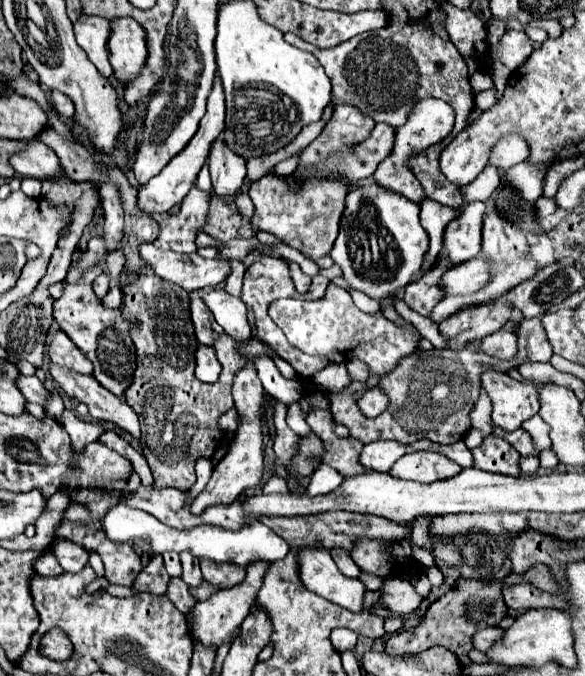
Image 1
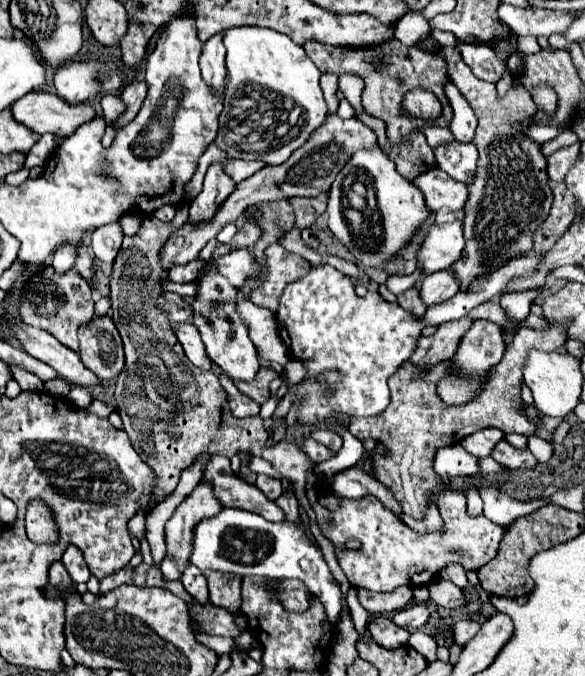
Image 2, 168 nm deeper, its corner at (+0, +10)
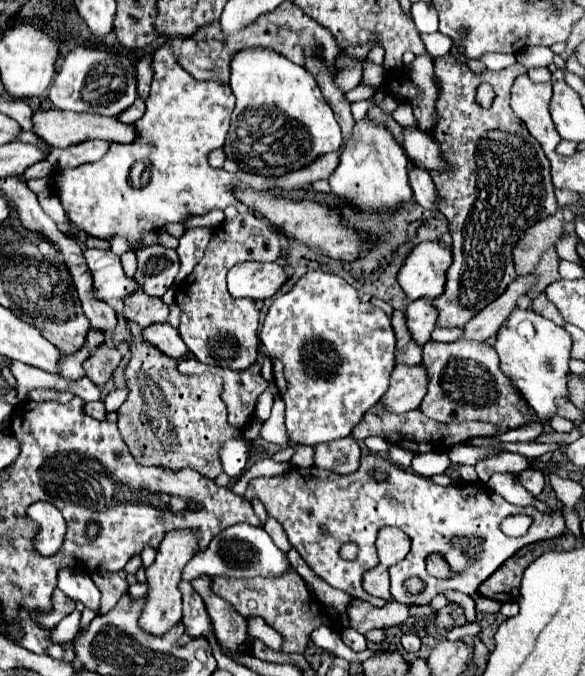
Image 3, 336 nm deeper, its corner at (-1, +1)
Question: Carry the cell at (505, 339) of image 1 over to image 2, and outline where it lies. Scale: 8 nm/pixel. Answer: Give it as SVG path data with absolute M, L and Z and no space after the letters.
M474 321L472 327L464 333L462 341L458 343L454 357L450 359L452 363L450 373L438 381L440 401L444 401L446 405L462 405L474 401L474 397L478 397L478 393L482 393L484 389L484 379L488 377L492 367L498 365L502 355L504 355L504 333L500 325L492 321Z

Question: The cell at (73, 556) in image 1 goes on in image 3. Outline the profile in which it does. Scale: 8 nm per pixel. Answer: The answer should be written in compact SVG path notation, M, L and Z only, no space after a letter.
M63 568L59 572L59 584L57 584L69 598L83 602L87 608L99 610L99 590L95 588L93 580L81 572L81 570L71 570Z

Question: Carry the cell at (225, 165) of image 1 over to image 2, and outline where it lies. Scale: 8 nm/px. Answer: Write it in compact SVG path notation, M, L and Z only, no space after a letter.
M222 163L210 165L204 177L202 193L190 203L190 217L188 223L206 223L214 217L222 201L234 191L234 181L224 173Z

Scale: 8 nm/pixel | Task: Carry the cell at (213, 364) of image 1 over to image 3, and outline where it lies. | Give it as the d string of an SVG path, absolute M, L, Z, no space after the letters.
M169 324L147 326L143 330L143 338L147 338L147 342L151 342L153 346L157 346L161 352L165 352L167 356L171 356L175 360L183 360L189 356L189 348L183 342L183 338L179 336L179 330L175 330Z

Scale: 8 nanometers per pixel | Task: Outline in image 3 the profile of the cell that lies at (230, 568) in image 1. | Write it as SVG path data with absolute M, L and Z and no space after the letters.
M195 578L191 582L195 590L203 596L207 612L215 626L217 642L229 652L243 652L243 644L249 640L245 618L211 588L211 578Z

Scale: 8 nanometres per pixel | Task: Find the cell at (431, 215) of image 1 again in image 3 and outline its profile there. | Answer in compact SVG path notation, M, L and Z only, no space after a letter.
M411 168L409 184L413 188L415 202L419 202L427 210L439 210L439 190L427 170Z

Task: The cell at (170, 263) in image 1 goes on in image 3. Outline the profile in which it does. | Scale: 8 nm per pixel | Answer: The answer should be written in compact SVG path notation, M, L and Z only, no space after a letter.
M243 262L229 270L229 292L239 298L271 298L289 278L291 270L275 262Z

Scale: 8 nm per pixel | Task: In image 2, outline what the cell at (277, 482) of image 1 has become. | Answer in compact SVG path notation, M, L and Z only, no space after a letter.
M258 474L256 479L256 487L266 493L268 499L278 499L282 495L282 481L274 479L270 475Z

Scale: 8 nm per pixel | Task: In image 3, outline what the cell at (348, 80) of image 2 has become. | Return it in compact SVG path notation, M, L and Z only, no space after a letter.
M365 66L363 68L363 78L359 84L371 86L371 88L381 88L385 82L385 70L381 66Z

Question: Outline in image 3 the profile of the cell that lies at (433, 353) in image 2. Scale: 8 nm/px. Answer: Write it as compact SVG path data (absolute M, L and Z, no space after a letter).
M397 364L391 374L391 386L383 394L381 402L395 414L403 414L421 406L429 386L429 374L425 364L407 366Z

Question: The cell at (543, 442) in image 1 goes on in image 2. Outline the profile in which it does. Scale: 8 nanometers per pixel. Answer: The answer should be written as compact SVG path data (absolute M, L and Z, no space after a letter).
M530 437L528 439L528 449L536 455L538 463L546 463L552 457L552 443L538 439L538 437Z

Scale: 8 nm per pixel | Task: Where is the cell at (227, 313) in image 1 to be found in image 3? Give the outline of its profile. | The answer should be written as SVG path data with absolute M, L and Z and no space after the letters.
M87 248L85 260L93 274L95 296L103 298L111 308L115 308L117 314L123 314L123 300L133 292L143 290L141 284L125 276L119 256L115 256L111 250Z

